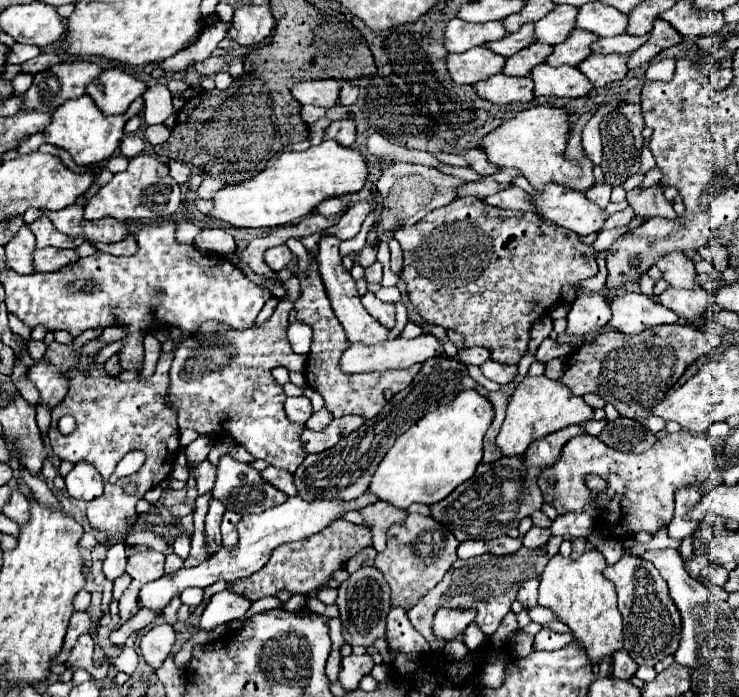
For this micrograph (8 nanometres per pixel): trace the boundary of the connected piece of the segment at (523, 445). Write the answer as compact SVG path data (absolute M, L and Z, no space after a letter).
M526 376L522 384L516 388L514 396L510 398L506 420L500 428L496 444L502 448L506 456L510 454L524 454L532 440L548 436L560 428L580 424L584 420L594 418L594 408L590 408L582 396L574 396L562 382L550 380L546 376Z

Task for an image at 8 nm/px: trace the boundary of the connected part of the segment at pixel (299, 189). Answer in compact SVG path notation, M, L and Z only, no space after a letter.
M324 140L318 146L310 146L304 152L282 152L264 172L254 176L248 182L236 184L236 186L224 186L214 194L214 210L212 218L228 222L234 228L274 228L274 226L286 226L306 214L310 214L320 202L344 194L352 194L362 190L368 176L368 164L366 158L354 150L346 148L342 144L336 144L336 140Z

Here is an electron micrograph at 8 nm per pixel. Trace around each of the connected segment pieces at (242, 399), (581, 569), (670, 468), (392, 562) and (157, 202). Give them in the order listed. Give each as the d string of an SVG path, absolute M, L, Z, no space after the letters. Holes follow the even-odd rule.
M292 276L283 284L287 289L287 294L284 300L278 302L276 310L262 326L234 330L222 322L208 320L198 328L196 334L182 338L176 346L172 368L170 368L170 396L168 398L170 398L170 402L174 402L174 406L178 410L180 428L194 428L198 432L198 436L212 436L212 438L220 438L224 432L226 436L232 436L236 444L244 446L254 458L268 460L272 466L288 470L288 472L296 472L296 468L308 456L300 442L300 436L306 426L288 420L288 416L284 412L286 394L284 394L282 386L274 380L272 368L288 366L288 370L304 372L308 358L293 352L287 338L288 314L293 309L296 298L300 297L298 278Z
M596 550L584 552L580 558L570 560L556 554L542 572L538 604L550 608L560 622L564 622L574 640L584 648L592 664L600 664L604 658L612 658L622 648L622 616L616 606L614 584L606 582L602 570L606 564Z
M688 430L668 434L658 440L646 452L618 452L608 448L598 438L588 434L574 436L562 448L560 458L550 468L544 468L538 476L538 486L544 494L544 502L550 502L560 516L570 512L582 512L588 506L596 508L596 526L614 538L634 538L638 532L656 532L668 524L674 514L674 492L682 486L696 484L708 478L716 468L716 454L710 442ZM596 472L606 480L606 488L594 496L584 486L584 474ZM548 476L556 476L558 484L550 486Z
M408 514L402 524L388 528L388 546L376 556L376 568L384 574L392 590L392 606L402 606L404 610L416 606L422 596L426 596L456 562L458 540L448 528L444 528L432 516Z
M140 154L130 160L124 172L114 174L114 178L88 200L84 220L100 220L108 214L118 220L164 220L178 210L180 202L180 186L172 180L172 176L168 176L168 166L154 154Z

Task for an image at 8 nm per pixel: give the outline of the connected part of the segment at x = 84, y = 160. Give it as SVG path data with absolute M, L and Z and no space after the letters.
M80 96L74 100L66 100L54 114L50 124L44 128L44 136L46 136L46 144L64 148L66 152L70 152L70 156L74 158L76 164L98 164L108 160L114 150L118 148L118 144L124 138L124 116L104 116L96 104L92 104L90 96Z

